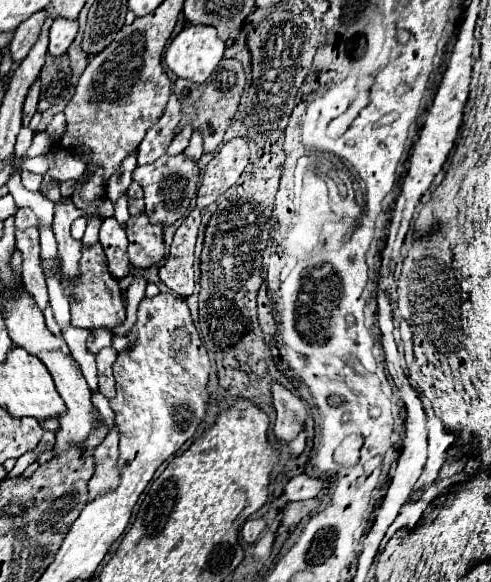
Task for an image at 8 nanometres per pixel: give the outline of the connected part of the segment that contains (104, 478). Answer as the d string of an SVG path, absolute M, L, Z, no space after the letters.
M117 426L111 430L107 440L93 450L95 458L95 474L89 480L89 500L101 496L103 492L111 492L119 486L119 466L117 466Z

